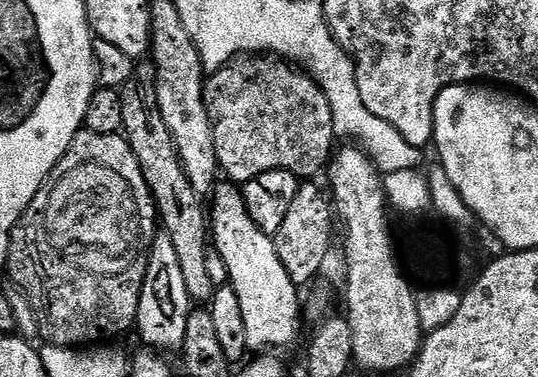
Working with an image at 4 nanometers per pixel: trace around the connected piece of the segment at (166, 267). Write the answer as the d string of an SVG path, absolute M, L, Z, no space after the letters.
M165 231L159 232L148 254L136 333L146 340L143 342L147 346L159 351L181 350L184 343L184 327L188 327L188 315L191 308L188 287L184 287L184 274L180 271L180 259L176 259L176 247L172 247L172 239Z

